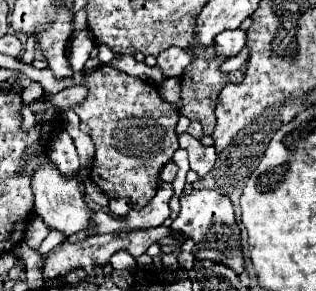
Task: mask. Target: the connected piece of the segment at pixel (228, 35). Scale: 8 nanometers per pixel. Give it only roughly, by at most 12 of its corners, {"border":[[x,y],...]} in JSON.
{"border":[[245,31],[215,37],[215,55],[233,57],[245,47]]}

